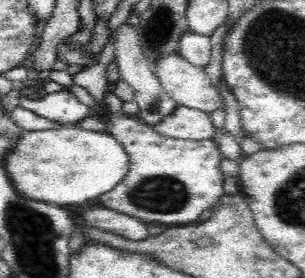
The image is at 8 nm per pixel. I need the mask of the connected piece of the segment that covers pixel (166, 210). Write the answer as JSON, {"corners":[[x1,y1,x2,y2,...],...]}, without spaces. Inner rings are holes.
{"corners":[[114,93,106,94,106,133,121,143,129,155,125,178,113,190,100,194,97,206,131,216,145,224,163,227,199,222,204,211,221,200,226,178,219,164,223,157,213,140,179,140,155,131,151,125,137,122,123,112,123,102]]}

